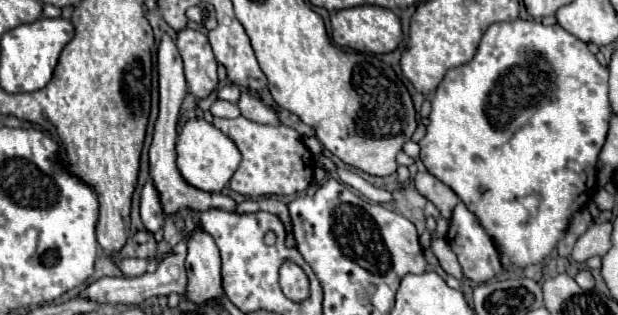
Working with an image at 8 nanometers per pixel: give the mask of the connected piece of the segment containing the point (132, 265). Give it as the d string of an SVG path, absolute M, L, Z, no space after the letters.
M149 258L149 260L123 260L119 262L119 268L125 276L141 276L147 272L155 272L161 264L161 258Z

